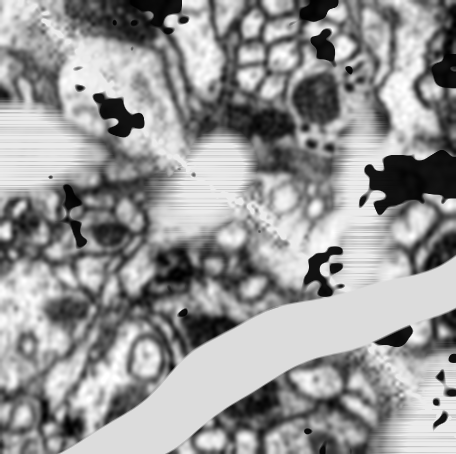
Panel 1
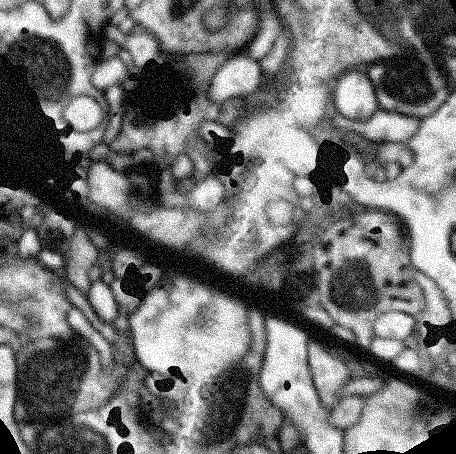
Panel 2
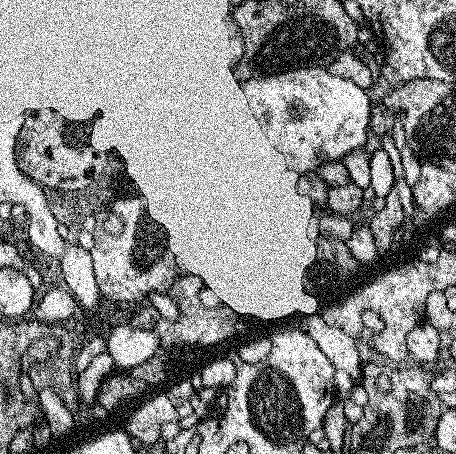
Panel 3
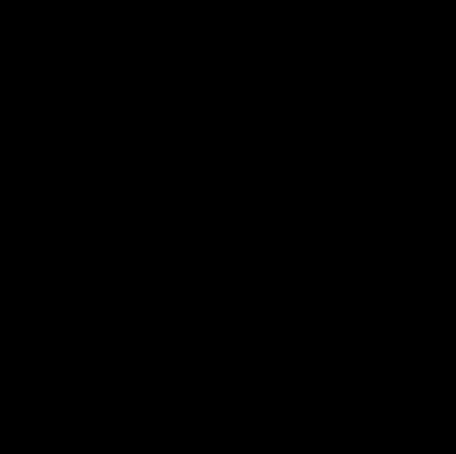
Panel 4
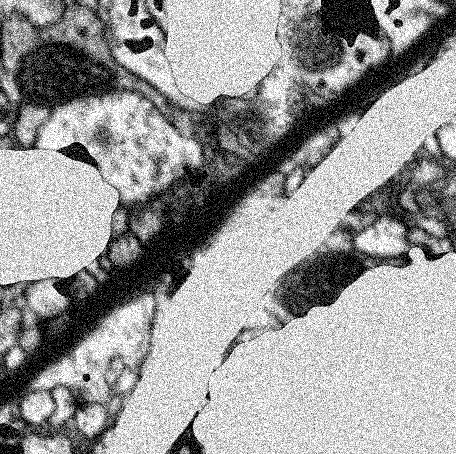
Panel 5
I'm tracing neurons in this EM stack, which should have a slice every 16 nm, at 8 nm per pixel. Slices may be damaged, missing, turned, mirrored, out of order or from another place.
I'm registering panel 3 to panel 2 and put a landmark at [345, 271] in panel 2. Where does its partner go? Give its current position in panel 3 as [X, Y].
[84, 140]

